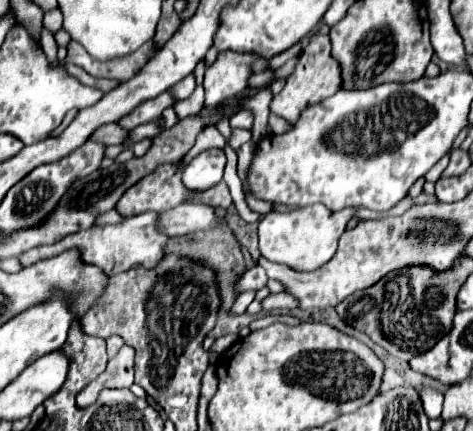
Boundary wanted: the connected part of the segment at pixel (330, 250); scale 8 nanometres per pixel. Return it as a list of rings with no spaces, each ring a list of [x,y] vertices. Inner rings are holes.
[[[322,204],[304,206],[294,212],[270,212],[260,220],[260,254],[270,262],[280,262],[298,272],[312,272],[324,266],[338,248],[338,240],[346,228],[346,222],[354,216],[356,208],[330,212]]]

